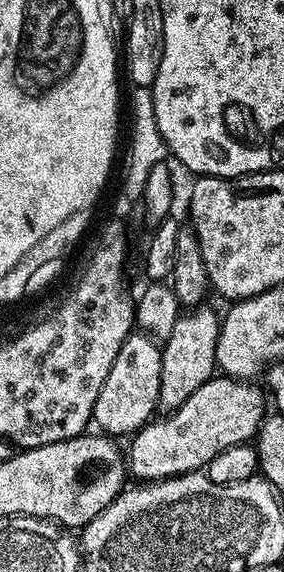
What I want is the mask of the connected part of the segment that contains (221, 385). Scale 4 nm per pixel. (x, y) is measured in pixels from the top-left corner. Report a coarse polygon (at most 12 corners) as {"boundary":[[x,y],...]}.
{"boundary":[[210,378],[127,446],[145,482],[208,467],[267,417],[257,384]]}

